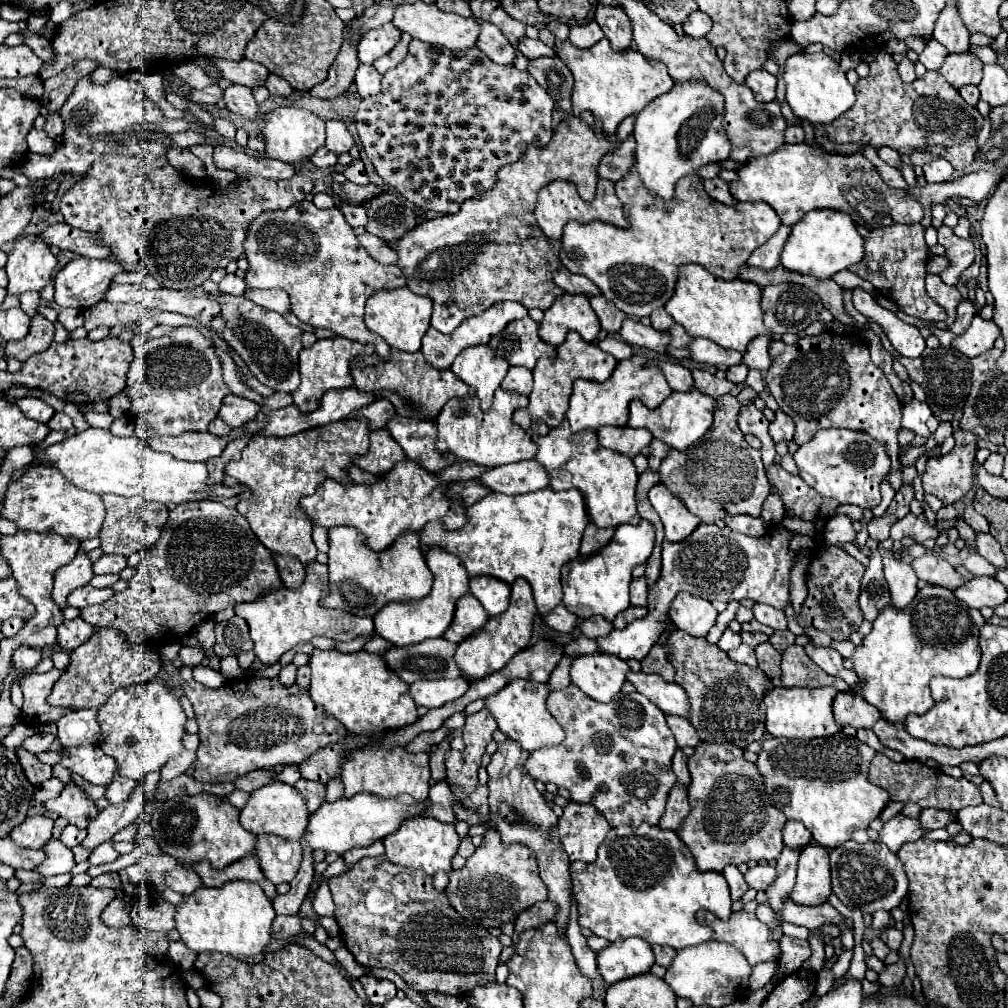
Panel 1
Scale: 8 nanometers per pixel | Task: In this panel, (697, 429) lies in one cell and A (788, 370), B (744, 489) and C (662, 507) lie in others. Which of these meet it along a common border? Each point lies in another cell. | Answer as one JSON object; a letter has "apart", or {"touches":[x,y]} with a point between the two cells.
{"A":"apart","B":{"touches":[703,434]},"C":"apart"}

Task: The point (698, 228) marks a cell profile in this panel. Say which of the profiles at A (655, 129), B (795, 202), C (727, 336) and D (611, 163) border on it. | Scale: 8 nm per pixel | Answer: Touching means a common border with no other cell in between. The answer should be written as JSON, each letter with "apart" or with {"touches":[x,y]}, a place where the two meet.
{"A":{"touches":[657,196]},"B":{"touches":[765,203]},"C":{"touches":[701,267]},"D":{"touches":[624,175]}}

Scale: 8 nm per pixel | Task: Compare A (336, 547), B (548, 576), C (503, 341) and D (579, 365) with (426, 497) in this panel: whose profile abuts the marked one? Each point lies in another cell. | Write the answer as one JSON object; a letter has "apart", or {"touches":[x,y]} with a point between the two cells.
{"A":{"touches":[365,536]},"B":{"touches":[429,521]},"C":"apart","D":"apart"}

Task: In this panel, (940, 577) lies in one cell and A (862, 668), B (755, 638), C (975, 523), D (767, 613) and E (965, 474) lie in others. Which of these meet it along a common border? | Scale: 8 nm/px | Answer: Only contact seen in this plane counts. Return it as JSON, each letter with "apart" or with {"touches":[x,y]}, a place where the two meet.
{"A":{"touches":[941,586]},"B":"apart","C":"apart","D":"apart","E":"apart"}

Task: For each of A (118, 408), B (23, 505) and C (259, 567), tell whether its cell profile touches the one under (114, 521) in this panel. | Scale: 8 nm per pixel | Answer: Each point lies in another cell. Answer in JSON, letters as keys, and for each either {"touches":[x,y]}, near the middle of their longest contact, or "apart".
{"A":"apart","B":{"touches":[104,514]},"C":{"touches":[161,531]}}

